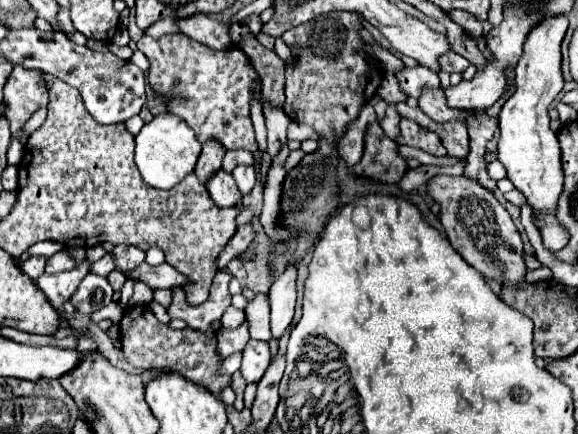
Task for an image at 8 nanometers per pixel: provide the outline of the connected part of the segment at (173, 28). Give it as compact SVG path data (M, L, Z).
M164 18L164 20L152 24L152 26L146 30L146 34L152 36L152 38L160 38L160 36L164 36L164 34L174 34L174 32L176 32L176 34L182 34L182 30L178 28L178 24L176 24L172 18Z

